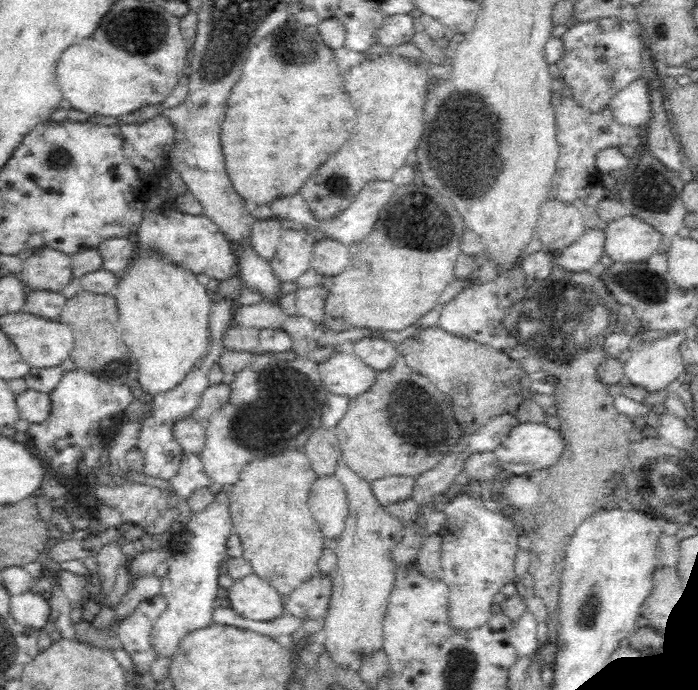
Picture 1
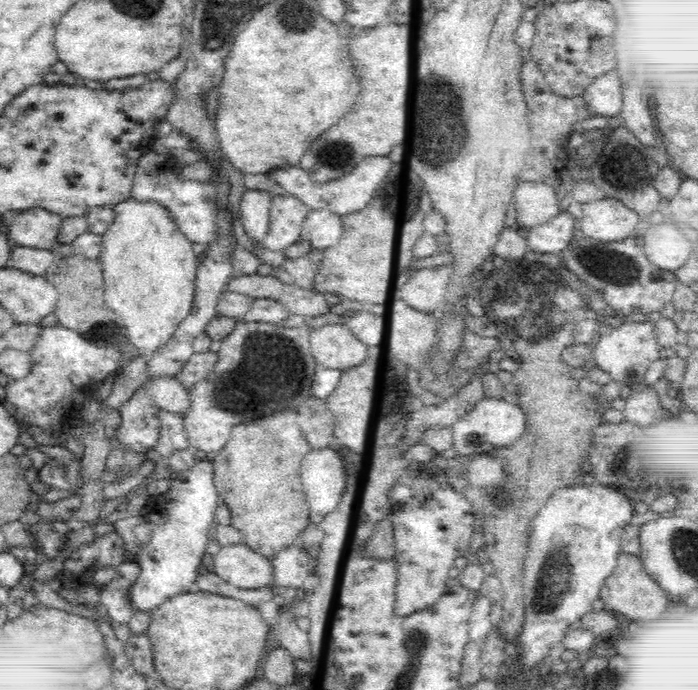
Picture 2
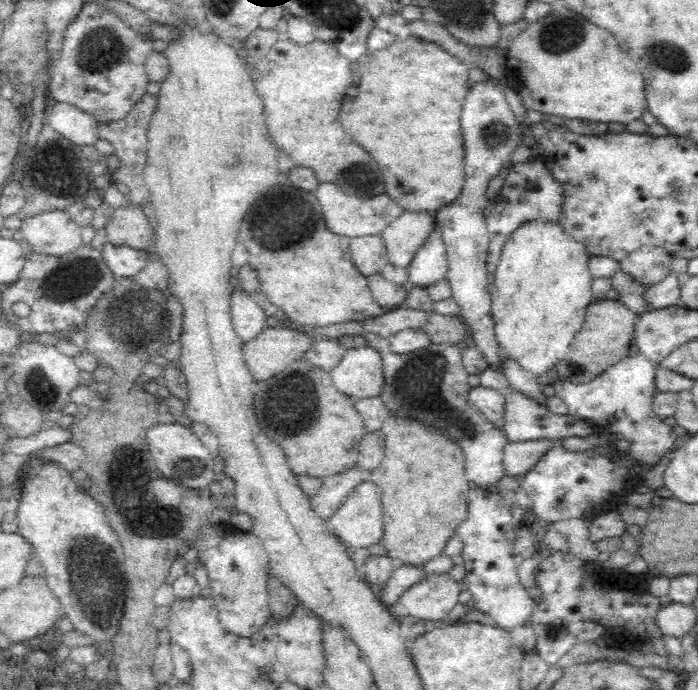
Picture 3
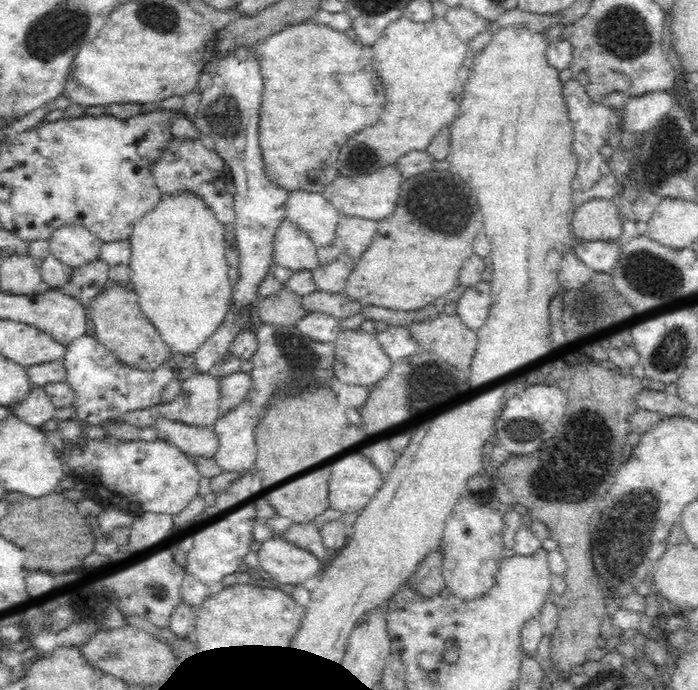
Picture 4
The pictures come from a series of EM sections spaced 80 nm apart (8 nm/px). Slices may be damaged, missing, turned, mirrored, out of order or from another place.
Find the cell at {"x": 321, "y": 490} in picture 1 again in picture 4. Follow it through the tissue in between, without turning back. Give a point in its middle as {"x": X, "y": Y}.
{"x": 353, "y": 482}

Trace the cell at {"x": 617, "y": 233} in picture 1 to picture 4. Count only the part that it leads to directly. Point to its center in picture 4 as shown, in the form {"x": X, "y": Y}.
{"x": 677, "y": 223}

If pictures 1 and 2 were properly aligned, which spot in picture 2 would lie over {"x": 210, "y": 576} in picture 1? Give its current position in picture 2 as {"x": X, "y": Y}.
{"x": 192, "y": 543}

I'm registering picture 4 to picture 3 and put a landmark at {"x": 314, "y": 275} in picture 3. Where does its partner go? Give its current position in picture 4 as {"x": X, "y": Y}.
{"x": 408, "y": 260}

